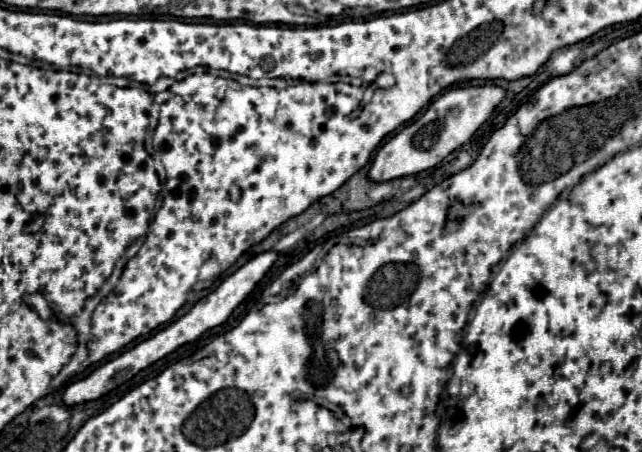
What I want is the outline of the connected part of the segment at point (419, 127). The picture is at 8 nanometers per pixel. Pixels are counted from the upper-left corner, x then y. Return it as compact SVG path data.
M494 84L450 88L448 92L442 92L430 102L428 110L420 118L404 126L378 150L370 168L370 180L386 182L386 180L418 174L436 166L442 158L446 158L450 152L454 152L464 142L468 142L504 98L506 98L506 90Z

